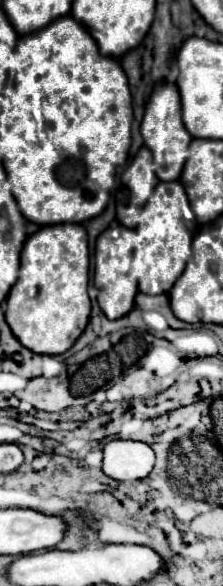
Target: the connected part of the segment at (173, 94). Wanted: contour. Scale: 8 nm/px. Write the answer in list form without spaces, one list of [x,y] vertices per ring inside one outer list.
[[[165,83],[165,85],[159,85],[153,89],[153,95],[151,95],[147,109],[145,109],[145,117],[141,121],[140,131],[145,139],[145,145],[153,153],[157,177],[161,181],[177,181],[181,171],[183,171],[183,163],[187,161],[187,147],[189,147],[193,137],[183,127],[179,91],[173,83]]]

